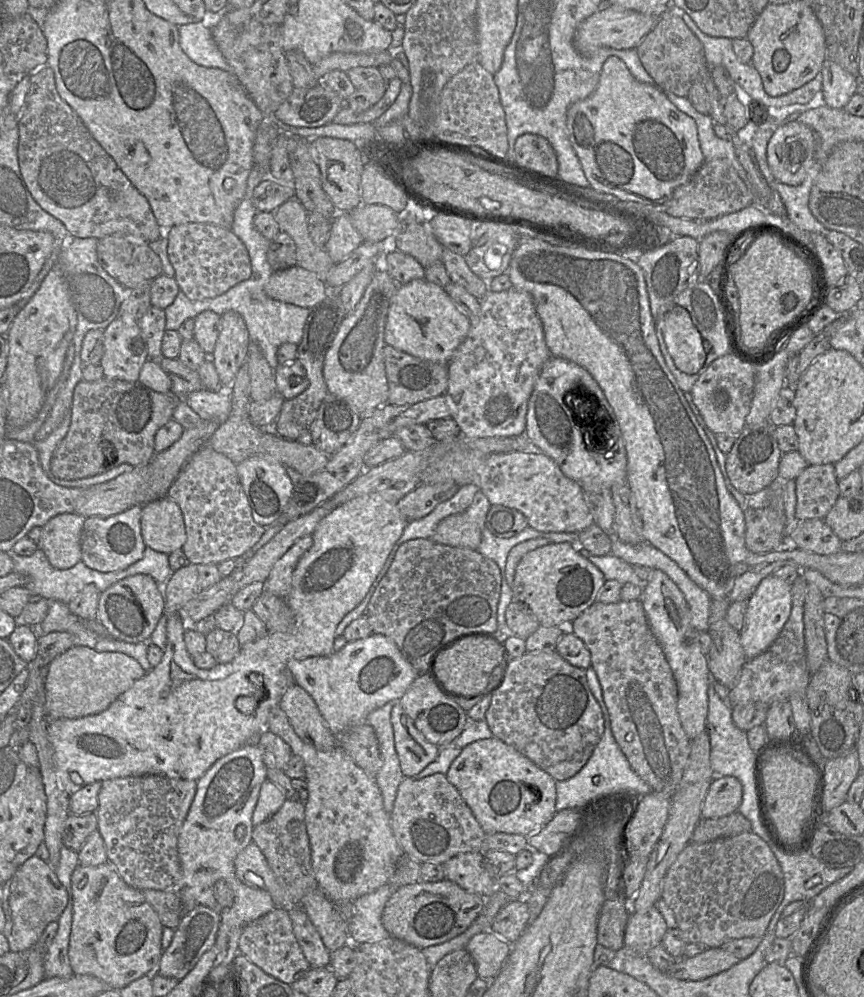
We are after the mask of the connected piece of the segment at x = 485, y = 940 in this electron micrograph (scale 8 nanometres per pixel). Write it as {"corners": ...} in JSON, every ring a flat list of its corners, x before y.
{"corners":[[481,932,469,940,465,949,475,963,476,973,479,978,490,981,497,975,510,953,510,943,493,932]]}

